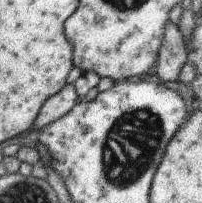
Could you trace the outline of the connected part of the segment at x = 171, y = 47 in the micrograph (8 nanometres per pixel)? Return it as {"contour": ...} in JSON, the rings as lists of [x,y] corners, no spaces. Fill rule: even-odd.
{"contour":[[[172,21],[164,28],[164,40],[160,44],[158,57],[151,74],[160,82],[177,81],[179,71],[186,63],[186,46],[184,36]]]}

